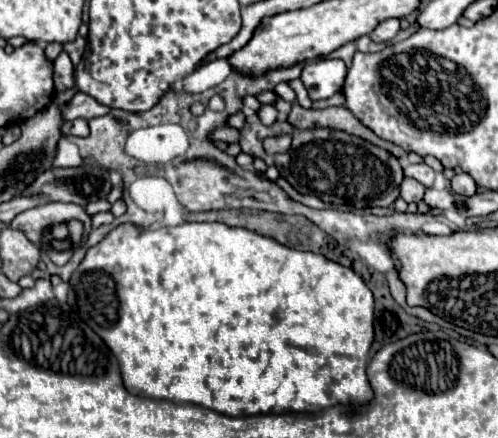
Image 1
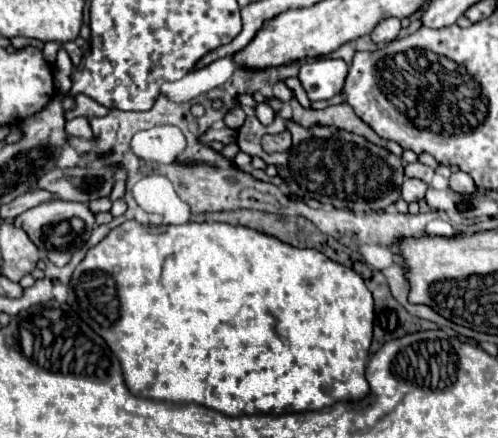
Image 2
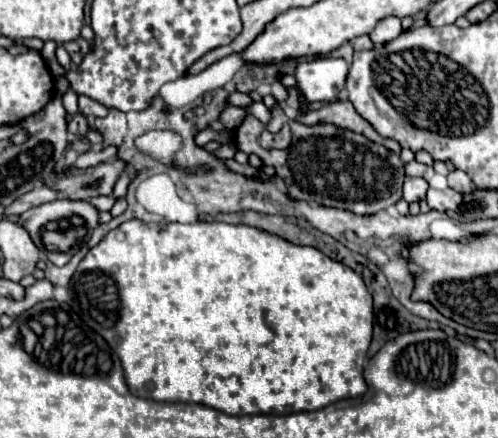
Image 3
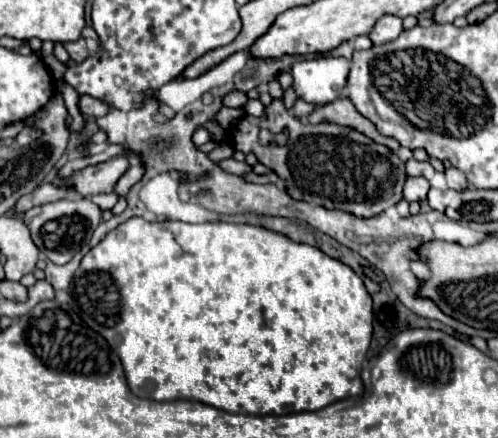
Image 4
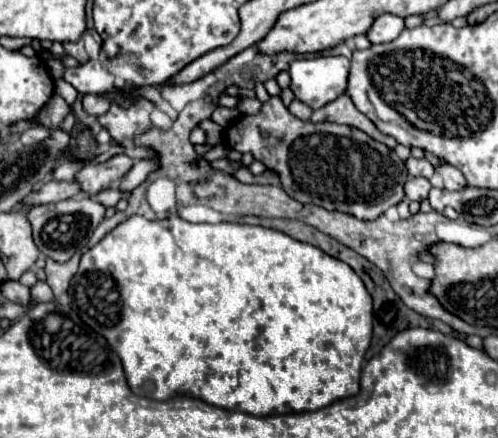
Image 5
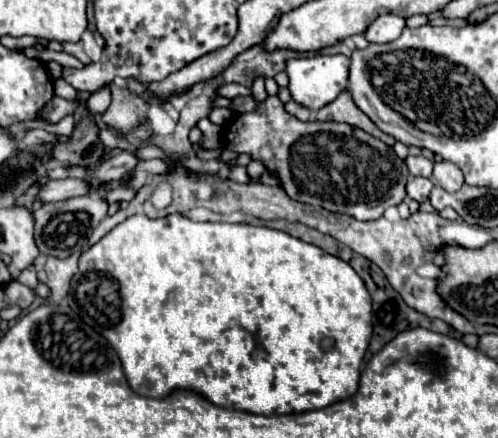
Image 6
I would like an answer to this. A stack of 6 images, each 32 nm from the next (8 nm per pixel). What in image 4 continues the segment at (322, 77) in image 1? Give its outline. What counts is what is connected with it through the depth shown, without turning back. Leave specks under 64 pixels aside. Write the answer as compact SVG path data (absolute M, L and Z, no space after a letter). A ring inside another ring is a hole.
M320 56L312 60L300 60L292 68L294 90L298 98L312 104L328 104L336 100L346 86L350 62L346 58Z

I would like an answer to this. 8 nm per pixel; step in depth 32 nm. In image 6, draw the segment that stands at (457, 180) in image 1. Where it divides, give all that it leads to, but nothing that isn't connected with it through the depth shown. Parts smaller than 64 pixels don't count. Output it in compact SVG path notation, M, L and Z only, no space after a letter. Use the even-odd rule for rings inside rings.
M436 162L434 176L440 180L442 188L448 192L456 192L464 186L464 176L462 176L460 168L456 168L456 164L452 164L452 162Z

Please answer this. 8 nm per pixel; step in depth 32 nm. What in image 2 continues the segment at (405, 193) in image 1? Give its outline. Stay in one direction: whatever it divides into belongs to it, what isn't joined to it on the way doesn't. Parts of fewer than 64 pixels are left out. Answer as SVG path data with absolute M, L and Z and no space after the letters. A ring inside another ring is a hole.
M406 178L402 184L402 198L406 202L414 202L414 200L422 200L426 194L426 184L422 180L416 178Z

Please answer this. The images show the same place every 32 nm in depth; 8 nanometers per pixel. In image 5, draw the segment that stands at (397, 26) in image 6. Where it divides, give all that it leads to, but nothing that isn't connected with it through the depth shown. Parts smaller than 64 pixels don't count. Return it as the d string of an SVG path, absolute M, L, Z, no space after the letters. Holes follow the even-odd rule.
M384 14L380 16L372 28L368 30L368 40L372 44L384 44L384 42L392 42L396 40L396 36L404 30L404 20L400 16L394 14Z

